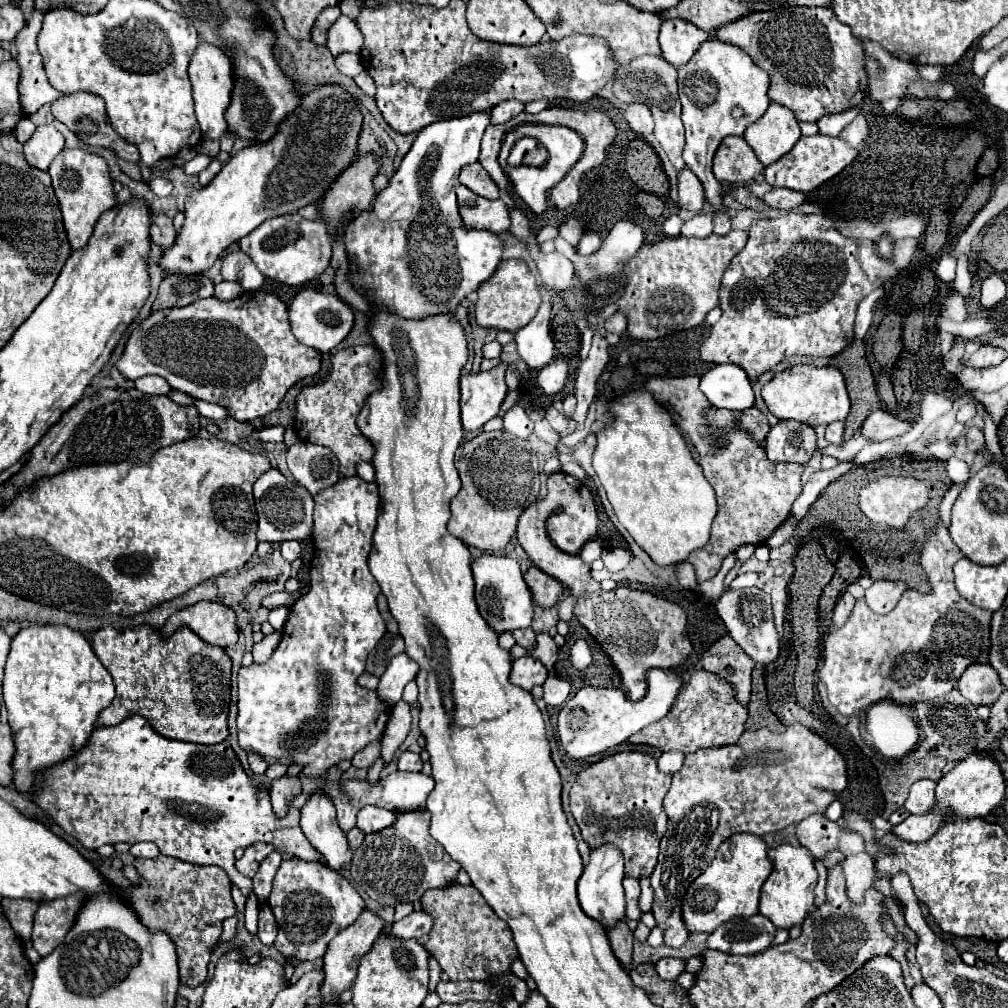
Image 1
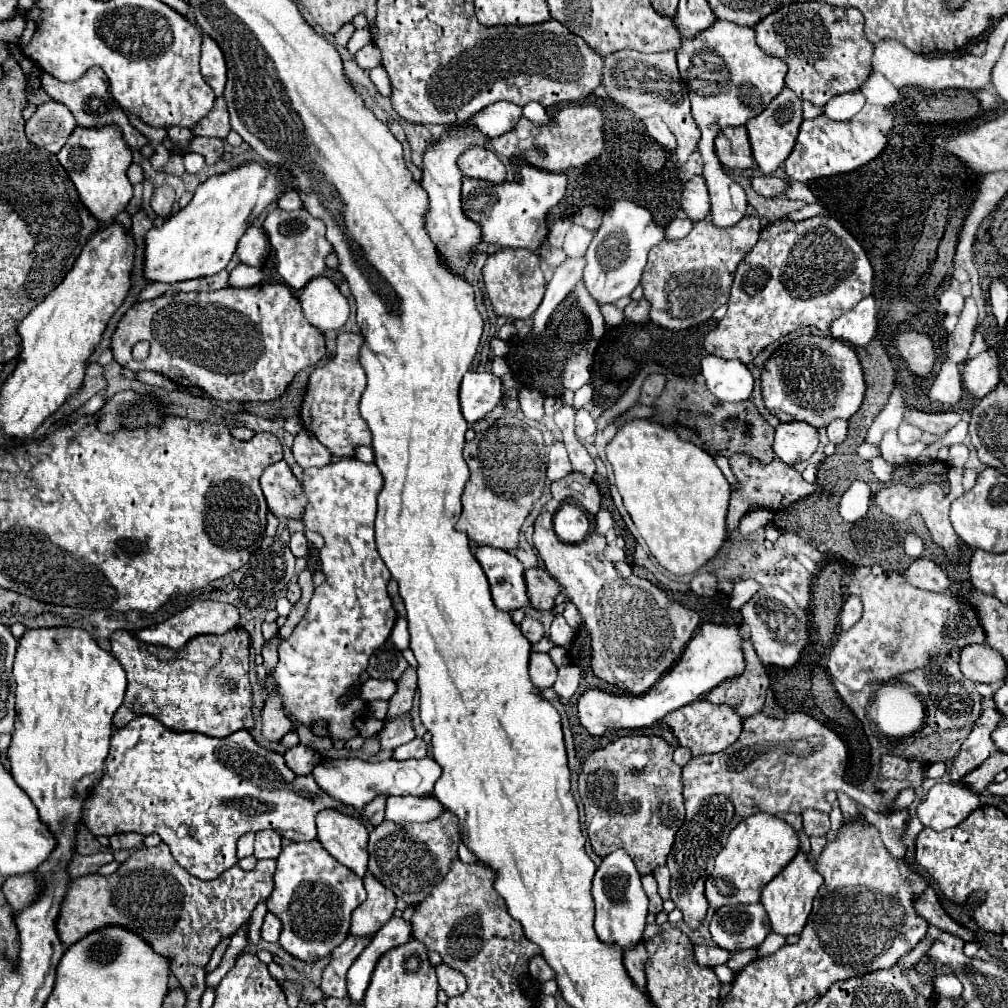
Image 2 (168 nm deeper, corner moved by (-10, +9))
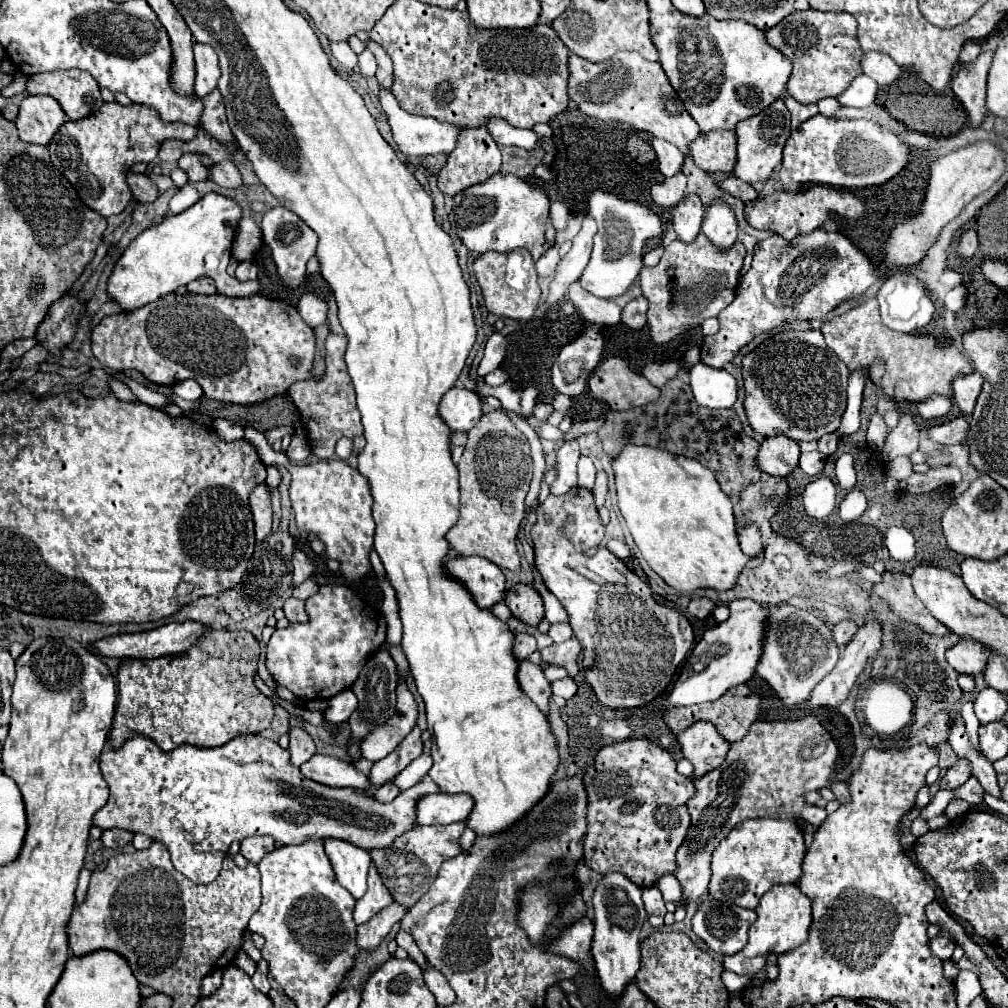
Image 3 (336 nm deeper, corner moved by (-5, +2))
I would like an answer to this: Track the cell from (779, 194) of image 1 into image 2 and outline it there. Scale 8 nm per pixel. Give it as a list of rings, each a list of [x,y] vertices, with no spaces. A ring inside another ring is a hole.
[[[764,175],[764,177],[754,177],[752,179],[754,191],[758,191],[764,197],[780,197],[788,189],[788,181],[774,177],[774,175]]]

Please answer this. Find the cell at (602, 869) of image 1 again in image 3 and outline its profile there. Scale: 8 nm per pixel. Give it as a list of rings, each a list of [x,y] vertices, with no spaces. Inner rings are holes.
[[[607,874],[595,888],[593,896],[593,908],[595,908],[595,936],[591,944],[591,954],[595,958],[599,984],[605,990],[605,994],[613,1000],[619,1000],[625,992],[627,984],[635,978],[639,966],[641,966],[641,954],[639,954],[639,932],[645,922],[645,908],[641,900],[641,888],[629,882],[623,874]]]

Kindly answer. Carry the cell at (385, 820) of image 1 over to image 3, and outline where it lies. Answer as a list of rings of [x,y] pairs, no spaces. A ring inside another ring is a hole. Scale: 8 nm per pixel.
[[[429,794],[417,802],[417,824],[465,822],[471,808],[473,798],[469,798],[469,794]]]

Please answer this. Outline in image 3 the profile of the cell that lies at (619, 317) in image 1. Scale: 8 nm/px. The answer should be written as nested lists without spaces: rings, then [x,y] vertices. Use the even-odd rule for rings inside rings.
[[[637,296],[635,300],[631,300],[625,308],[623,308],[623,324],[629,326],[631,330],[639,330],[645,326],[647,322],[647,298],[645,296]]]

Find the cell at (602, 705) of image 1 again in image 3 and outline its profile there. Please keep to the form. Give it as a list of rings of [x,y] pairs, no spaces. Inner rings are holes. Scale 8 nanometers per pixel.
[[[733,600],[729,604],[729,610],[731,614],[725,622],[705,630],[703,638],[687,658],[683,672],[675,682],[675,688],[667,698],[661,700],[659,712],[665,712],[669,704],[687,706],[687,704],[717,700],[729,688],[737,684],[745,684],[755,674],[757,662],[761,658],[761,650],[763,650],[769,610],[765,610],[759,602],[753,602],[753,600]]]

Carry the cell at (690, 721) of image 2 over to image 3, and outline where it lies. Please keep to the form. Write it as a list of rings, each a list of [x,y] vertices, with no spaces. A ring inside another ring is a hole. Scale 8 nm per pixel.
[[[695,722],[683,730],[677,740],[683,748],[683,756],[695,766],[693,778],[701,778],[709,770],[721,766],[729,750],[729,742],[725,742],[725,738],[709,722]]]

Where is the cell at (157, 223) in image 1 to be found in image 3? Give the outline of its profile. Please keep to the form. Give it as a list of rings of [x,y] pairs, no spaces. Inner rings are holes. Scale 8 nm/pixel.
[[[127,170],[125,176],[127,176],[127,184],[129,184],[133,196],[141,204],[149,204],[149,202],[155,202],[157,200],[159,190],[157,190],[157,186],[153,184],[153,180],[147,174],[135,174],[135,172]]]

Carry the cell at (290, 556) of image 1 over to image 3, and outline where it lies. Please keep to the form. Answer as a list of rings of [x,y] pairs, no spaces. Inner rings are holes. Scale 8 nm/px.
[[[295,550],[291,562],[293,562],[293,582],[295,582],[295,586],[301,584],[303,580],[307,580],[307,578],[313,576],[315,564],[313,564],[313,560],[311,560],[305,552]]]

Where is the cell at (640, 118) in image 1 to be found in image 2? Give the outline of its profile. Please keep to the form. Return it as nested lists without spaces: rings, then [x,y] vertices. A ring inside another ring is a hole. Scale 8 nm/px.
[[[652,115],[650,119],[644,119],[644,127],[648,131],[650,137],[654,137],[662,147],[666,147],[668,151],[676,147],[676,139],[670,133],[670,129],[664,125],[662,119],[658,119],[658,115]]]

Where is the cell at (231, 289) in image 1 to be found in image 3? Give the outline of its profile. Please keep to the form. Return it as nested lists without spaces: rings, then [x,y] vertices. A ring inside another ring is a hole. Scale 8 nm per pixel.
[[[239,262],[239,268],[235,272],[239,280],[255,280],[257,278],[257,266],[253,262]]]

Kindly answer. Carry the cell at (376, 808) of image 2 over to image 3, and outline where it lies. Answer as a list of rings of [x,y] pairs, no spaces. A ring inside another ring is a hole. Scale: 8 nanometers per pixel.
[[[387,782],[387,784],[383,784],[381,788],[375,790],[375,798],[377,798],[379,802],[391,802],[399,792],[401,792],[401,790],[397,790],[397,786],[393,786],[391,782]]]

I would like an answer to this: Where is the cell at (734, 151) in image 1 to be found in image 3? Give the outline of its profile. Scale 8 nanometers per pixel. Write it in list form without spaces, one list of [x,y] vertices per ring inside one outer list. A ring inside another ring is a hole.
[[[717,130],[709,134],[699,134],[689,144],[689,154],[693,162],[705,172],[731,174],[737,162],[737,138],[733,130]]]

